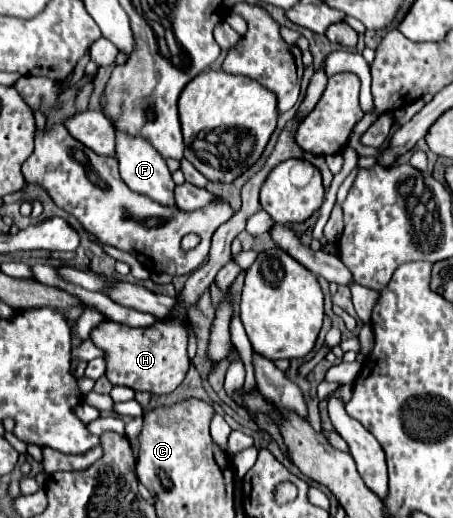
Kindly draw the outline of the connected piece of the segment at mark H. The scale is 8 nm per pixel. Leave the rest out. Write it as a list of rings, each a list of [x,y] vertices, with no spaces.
[[[287,123],[287,127],[283,129],[283,133],[281,133],[281,137],[279,137],[279,141],[277,141],[277,147],[275,147],[275,151],[271,153],[271,157],[267,159],[265,167],[263,167],[259,173],[255,173],[255,175],[243,185],[243,189],[241,189],[243,207],[239,209],[239,213],[235,213],[227,223],[223,223],[223,225],[215,231],[215,235],[213,235],[213,245],[211,245],[211,253],[209,253],[209,261],[207,261],[207,265],[203,265],[203,267],[199,267],[197,271],[191,273],[191,277],[187,279],[183,291],[177,295],[175,311],[173,311],[169,317],[157,321],[157,323],[151,325],[151,327],[129,327],[129,325],[115,323],[115,321],[103,321],[103,323],[99,323],[99,325],[91,331],[91,341],[105,353],[105,363],[107,363],[105,375],[107,375],[107,379],[109,379],[113,385],[129,385],[129,387],[135,389],[135,391],[151,391],[151,393],[161,395],[161,393],[171,393],[171,391],[185,379],[185,373],[187,373],[187,369],[189,369],[189,365],[191,365],[191,361],[189,361],[189,357],[187,357],[187,341],[189,341],[189,337],[187,337],[187,335],[189,335],[189,331],[187,331],[187,325],[189,325],[189,315],[187,315],[187,313],[189,313],[189,311],[187,311],[187,309],[193,307],[193,305],[197,305],[199,297],[207,291],[207,287],[209,287],[211,281],[215,279],[217,271],[231,259],[231,241],[245,229],[247,219],[249,219],[253,213],[261,211],[259,189],[261,189],[261,185],[265,183],[269,171],[271,171],[275,165],[279,165],[281,161],[285,161],[285,159],[289,159],[289,157],[301,157],[301,159],[311,161],[311,163],[321,171],[323,179],[327,179],[327,181],[333,179],[333,175],[331,175],[331,171],[329,171],[329,167],[327,167],[327,163],[325,163],[323,157],[309,155],[309,153],[305,153],[305,151],[301,151],[301,149],[297,147],[297,143],[295,143],[293,137],[291,137],[291,129],[293,129],[293,127],[295,127],[293,123]]]

